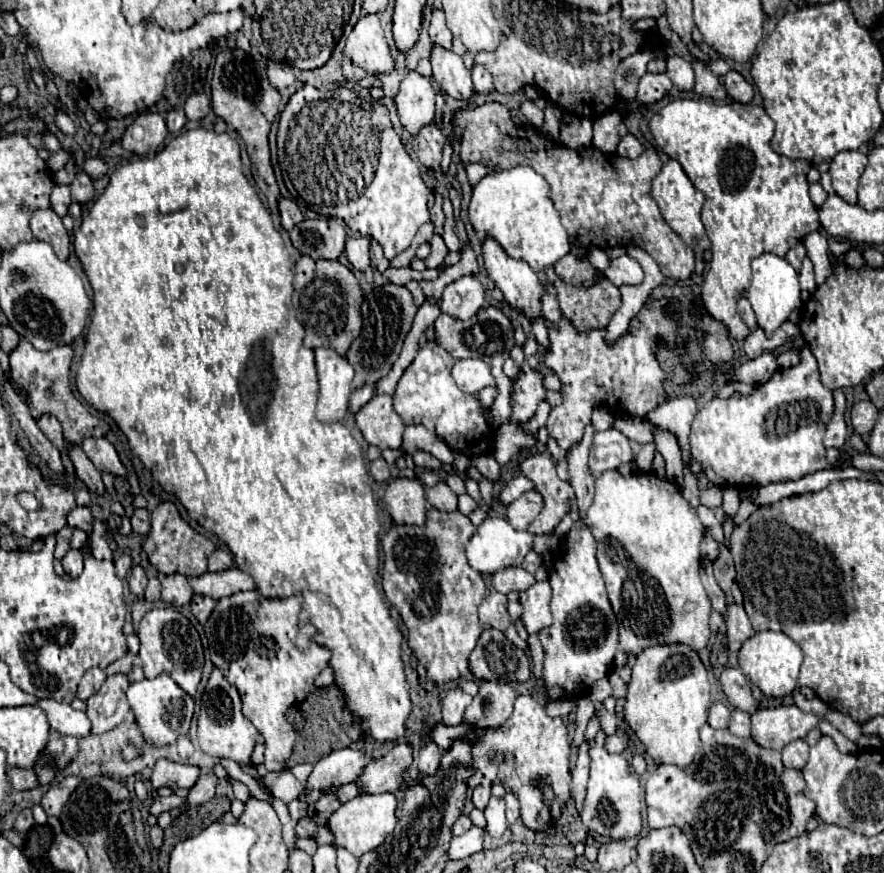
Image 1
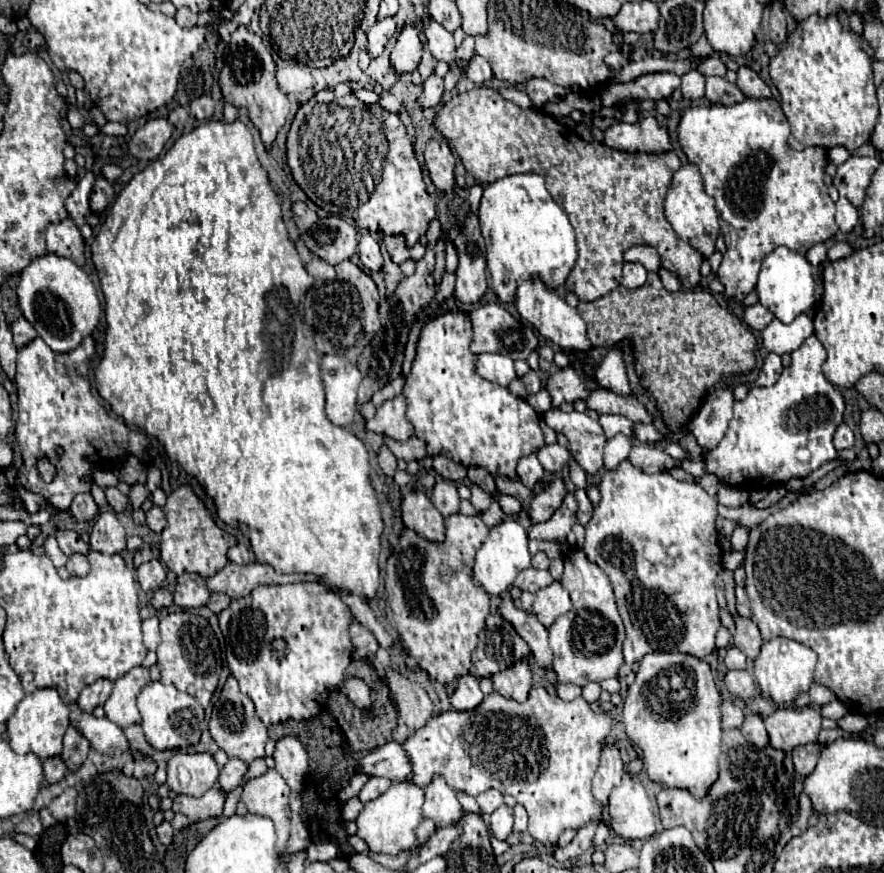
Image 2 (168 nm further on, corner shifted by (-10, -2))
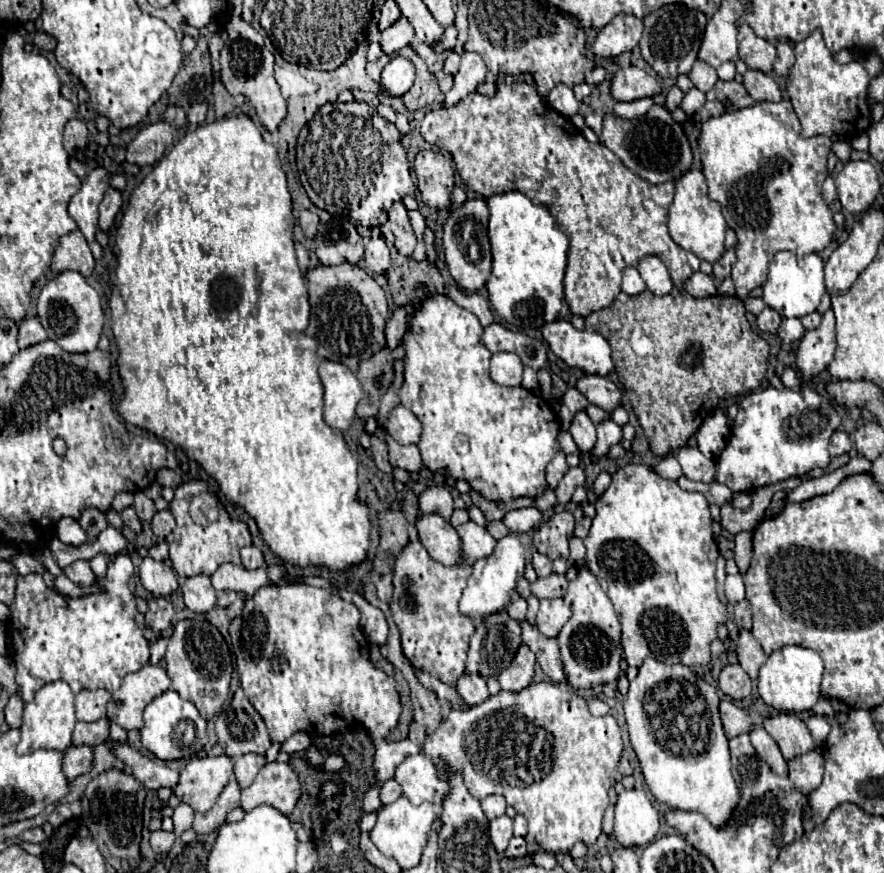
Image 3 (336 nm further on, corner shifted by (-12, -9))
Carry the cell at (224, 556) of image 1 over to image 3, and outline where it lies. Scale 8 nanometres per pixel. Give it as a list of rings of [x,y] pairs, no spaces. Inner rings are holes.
[[[246,546],[240,550],[242,566],[248,570],[256,570],[260,566],[264,566],[264,556],[258,548],[254,546]]]

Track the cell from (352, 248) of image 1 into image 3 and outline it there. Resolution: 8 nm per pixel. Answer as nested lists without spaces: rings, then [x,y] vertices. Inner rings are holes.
[[[372,236],[372,240],[366,244],[366,268],[376,274],[384,274],[390,268],[390,250],[382,236]]]

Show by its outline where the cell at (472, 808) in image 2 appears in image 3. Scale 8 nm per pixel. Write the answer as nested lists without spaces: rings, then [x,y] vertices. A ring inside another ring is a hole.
[[[426,754],[408,756],[404,764],[394,774],[396,782],[402,786],[404,796],[414,805],[428,801],[437,805],[442,804],[444,794],[448,792],[446,780],[440,778],[440,772],[432,764],[432,760]]]

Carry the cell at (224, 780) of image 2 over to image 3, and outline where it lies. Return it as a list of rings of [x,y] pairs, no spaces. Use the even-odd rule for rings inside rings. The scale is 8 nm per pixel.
[[[244,754],[236,760],[234,764],[234,774],[236,774],[236,780],[240,784],[240,788],[248,788],[252,784],[252,780],[256,778],[258,770],[266,764],[266,758],[260,756],[260,754]]]

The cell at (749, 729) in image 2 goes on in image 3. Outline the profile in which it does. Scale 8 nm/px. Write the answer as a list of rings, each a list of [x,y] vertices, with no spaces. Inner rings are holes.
[[[755,727],[750,733],[752,746],[758,752],[758,756],[770,766],[770,770],[776,776],[786,776],[788,774],[788,764],[780,754],[778,744],[766,733],[763,727]]]

